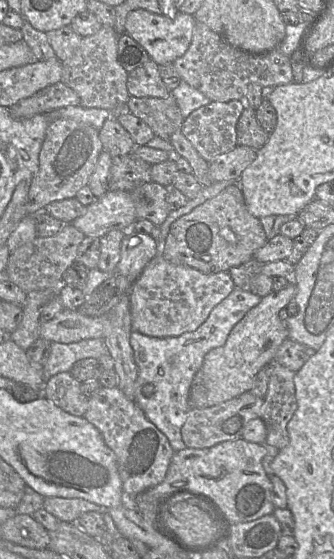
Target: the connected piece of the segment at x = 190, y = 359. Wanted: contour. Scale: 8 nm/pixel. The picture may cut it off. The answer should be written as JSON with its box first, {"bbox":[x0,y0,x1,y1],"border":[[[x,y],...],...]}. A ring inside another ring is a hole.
{"bbox":[129,287,261,452],"border":[[[235,287],[194,331],[164,338],[151,337],[136,331],[131,332],[129,341],[138,368],[133,401],[143,410],[148,420],[167,437],[174,452],[186,448],[181,437],[181,428],[190,410],[189,395],[192,379],[201,368],[205,355],[210,350],[223,346],[233,327],[261,299],[255,293]],[[149,383],[155,387],[151,397],[142,393],[142,387]]]}

